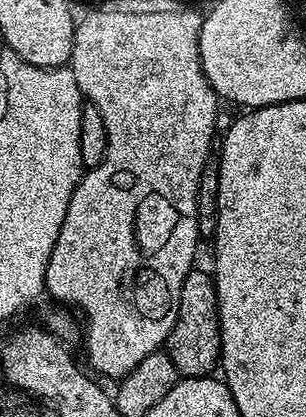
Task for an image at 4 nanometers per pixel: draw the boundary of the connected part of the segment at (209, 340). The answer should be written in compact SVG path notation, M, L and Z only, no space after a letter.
M201 267L191 269L189 275L184 279L184 287L180 287L178 318L168 335L164 352L172 359L172 363L176 363L179 378L209 377L219 368L222 355L222 336L220 335L220 323L218 322L218 296L214 290L213 276L207 270L205 273Z

